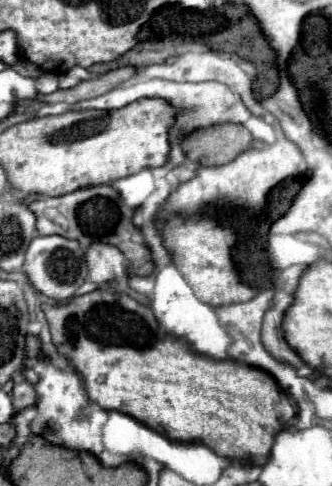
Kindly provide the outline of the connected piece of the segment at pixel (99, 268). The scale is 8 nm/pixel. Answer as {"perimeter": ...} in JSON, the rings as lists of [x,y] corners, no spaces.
{"perimeter":[[[97,241],[97,245],[89,245],[85,251],[85,261],[93,283],[107,283],[127,275],[125,255],[115,245],[105,245],[101,241]]]}

